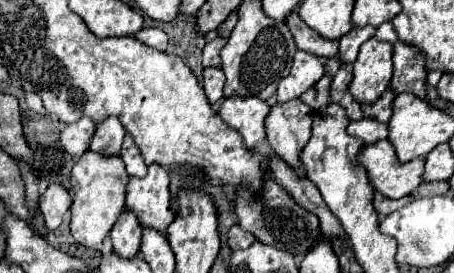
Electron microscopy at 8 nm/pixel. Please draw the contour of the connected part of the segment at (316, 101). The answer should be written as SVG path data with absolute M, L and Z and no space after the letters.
M324 75L314 87L310 87L306 93L302 93L302 101L312 107L312 109L320 109L320 107L326 107L328 101L330 101L330 81L332 77L330 75Z

